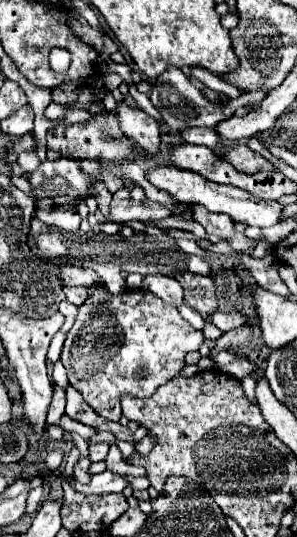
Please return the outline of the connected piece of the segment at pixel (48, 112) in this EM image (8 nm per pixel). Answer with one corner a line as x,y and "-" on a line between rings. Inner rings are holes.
51,102
47,109
44,112
44,116
48,120
57,120
65,116
68,112
73,111
74,108
72,107
67,107
65,105
57,104
54,102
-
54,105
58,105
58,108
56,108

